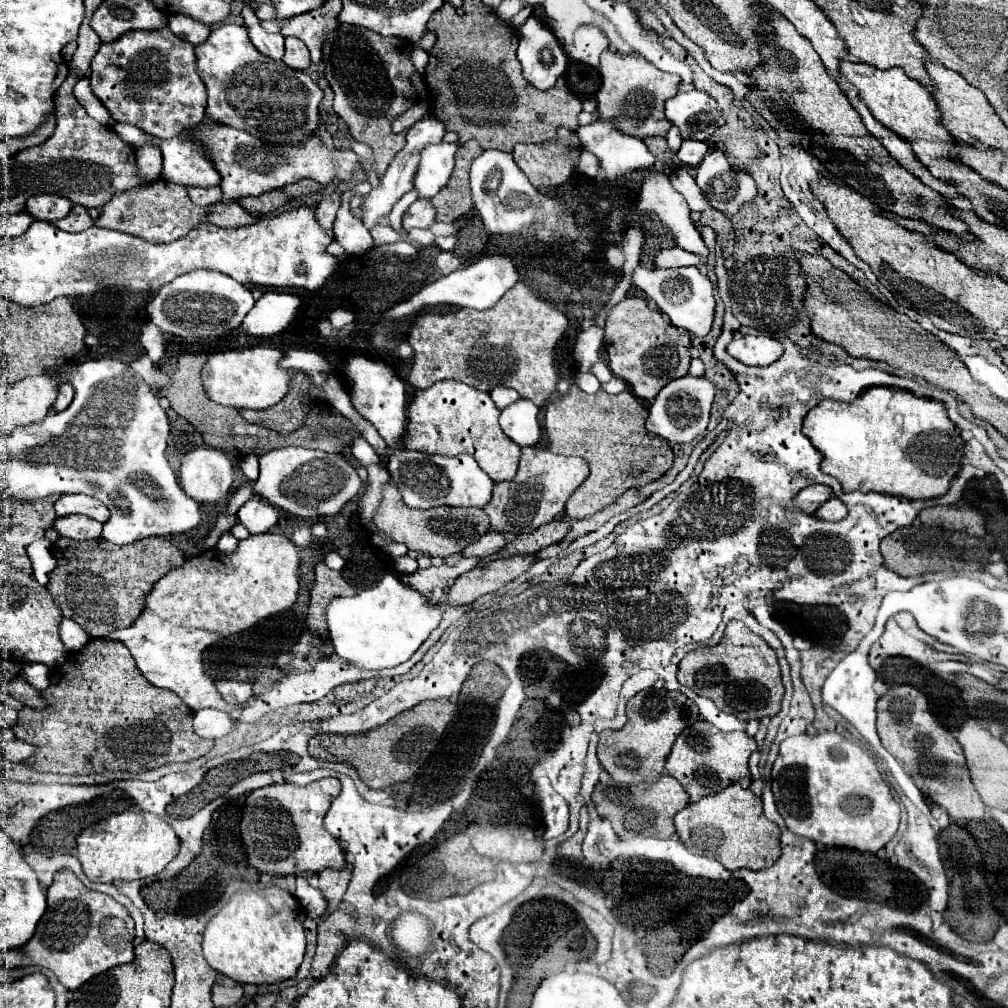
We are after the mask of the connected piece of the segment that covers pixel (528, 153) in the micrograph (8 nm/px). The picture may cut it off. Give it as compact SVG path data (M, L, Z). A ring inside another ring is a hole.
M565 128L559 130L557 134L557 140L553 142L543 142L543 144L517 144L515 150L513 150L513 158L517 162L517 166L527 174L527 178L531 180L531 184L535 188L555 188L555 186L561 186L565 184L571 174L575 172L575 166L577 166L577 160L581 156L583 148L579 144L579 138L575 132L569 132Z

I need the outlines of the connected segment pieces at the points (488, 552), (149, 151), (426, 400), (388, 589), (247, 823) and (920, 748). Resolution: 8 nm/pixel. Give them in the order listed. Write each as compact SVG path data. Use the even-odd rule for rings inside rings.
M491 530L489 534L485 534L485 538L481 538L479 542L475 542L473 546L465 548L461 554L463 556L479 556L479 558L487 558L497 554L501 548L505 548L505 544L513 538L513 534L505 534L505 532L495 532Z
M141 146L137 150L137 166L145 182L155 182L161 176L161 150L157 146Z
M445 380L433 384L427 390L415 392L415 398L407 410L409 426L401 442L407 450L425 454L471 454L493 482L513 480L519 466L521 446L503 434L497 418L499 410L487 392L475 390L463 382Z
M387 574L379 586L367 588L351 598L335 598L327 606L329 634L335 654L345 662L365 668L393 668L413 656L413 652L439 626L443 606L429 604L429 598L413 586L403 584L393 574Z
M323 778L309 786L283 782L251 792L241 818L241 838L249 864L257 872L269 872L273 876L317 874L327 868L341 870L345 866L345 854L339 842L323 828L323 816L339 790L341 784L335 778Z
M909 684L889 688L877 702L877 732L883 746L899 760L905 772L911 774L919 790L943 806L955 822L971 822L985 816L987 808L969 778L961 744L929 712L927 696L921 690Z

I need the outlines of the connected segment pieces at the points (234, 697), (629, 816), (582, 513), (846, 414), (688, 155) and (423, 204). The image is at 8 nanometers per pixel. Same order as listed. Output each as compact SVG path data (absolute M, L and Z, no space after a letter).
M219 680L217 690L229 704L247 704L249 698L253 698L253 684L247 682L235 682L235 680Z
M663 774L657 782L651 784L639 784L639 786L627 786L609 780L607 784L597 784L593 790L593 804L595 810L613 822L615 828L623 828L629 832L637 832L643 836L657 836L657 838L669 838L675 834L673 818L675 814L689 804L689 794L683 790L681 784L675 782L673 776Z
M571 386L565 396L553 402L547 404L545 410L549 450L557 454L581 456L591 468L591 476L567 500L567 516L577 520L587 518L615 502L625 490L641 488L661 478L671 468L671 446L657 434L647 432L647 408L637 400L635 394L627 390L617 396L611 396L605 390L585 394L577 386Z
M887 386L869 388L853 402L823 400L817 404L803 422L803 434L809 436L813 446L821 450L821 470L837 478L845 492L885 492L893 496L905 496L909 500L939 498L949 490L951 480L963 466L965 442L959 430L947 416L947 408L941 402L915 396L909 390L897 390Z
M685 140L677 152L677 156L681 158L681 162L685 164L691 164L691 166L697 166L705 154L707 154L709 146L707 142L699 142L699 140Z
M419 198L405 212L405 216L403 216L403 228L405 230L411 230L411 228L429 228L435 222L435 214L437 214L437 210L431 204L431 200L429 198Z

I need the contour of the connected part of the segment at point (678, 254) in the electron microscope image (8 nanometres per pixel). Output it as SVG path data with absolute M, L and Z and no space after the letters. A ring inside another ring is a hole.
M681 248L663 250L655 258L657 268L679 268L679 266L699 266L699 264L701 264L701 256L687 252L687 250L681 250Z

